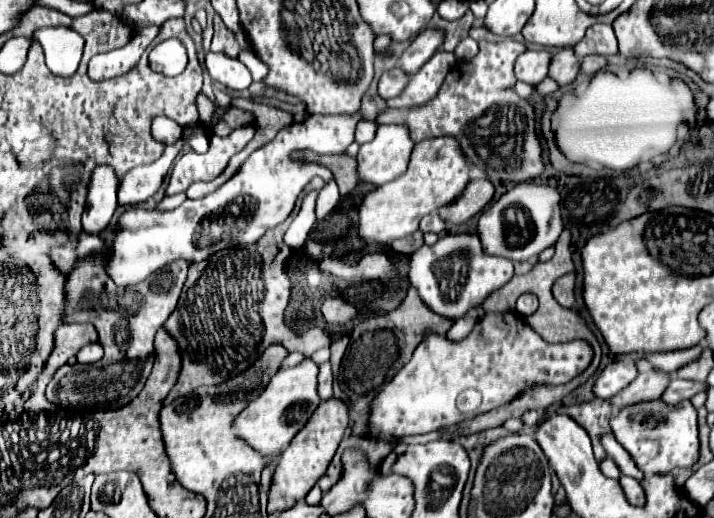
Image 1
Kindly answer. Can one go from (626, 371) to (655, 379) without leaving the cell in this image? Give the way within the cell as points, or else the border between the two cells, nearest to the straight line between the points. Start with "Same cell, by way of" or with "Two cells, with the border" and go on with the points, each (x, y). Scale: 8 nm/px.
Two cells, with the border (610, 401), (610, 399), (616, 397), (621, 390), (624, 390), (637, 378), (638, 368), (636, 362)

